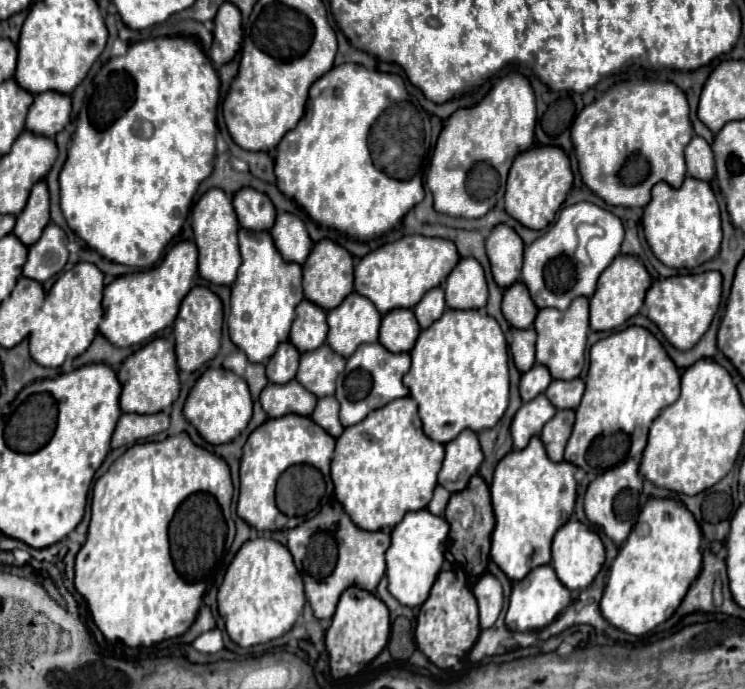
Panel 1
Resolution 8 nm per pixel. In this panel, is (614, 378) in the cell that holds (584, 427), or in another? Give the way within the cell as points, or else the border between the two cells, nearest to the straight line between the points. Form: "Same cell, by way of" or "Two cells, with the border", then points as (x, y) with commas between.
Same cell, by way of (605, 410)

